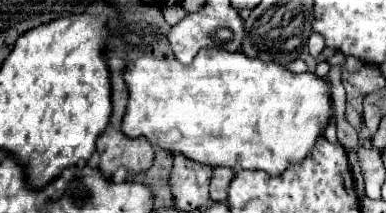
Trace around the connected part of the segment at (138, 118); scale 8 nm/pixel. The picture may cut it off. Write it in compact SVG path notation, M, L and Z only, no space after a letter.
M216 47L202 49L190 65L182 65L180 61L176 61L172 57L168 57L168 59L146 59L146 57L142 57L138 61L132 61L130 65L126 65L126 85L128 85L130 97L128 97L128 109L124 115L124 123L122 123L124 135L128 135L128 137L144 135L150 139L152 145L158 145L158 147L168 149L172 153L186 155L188 159L194 159L194 161L210 165L210 167L230 167L234 171L260 169L260 171L266 171L268 175L274 175L274 177L282 175L290 165L306 159L306 155L314 149L318 137L322 137L324 129L328 127L328 123L334 115L332 91L330 91L330 83L326 77L318 77L316 73L292 73L278 63L270 63L270 61L262 61L262 59L250 59L244 53L230 53L230 51L216 49Z

